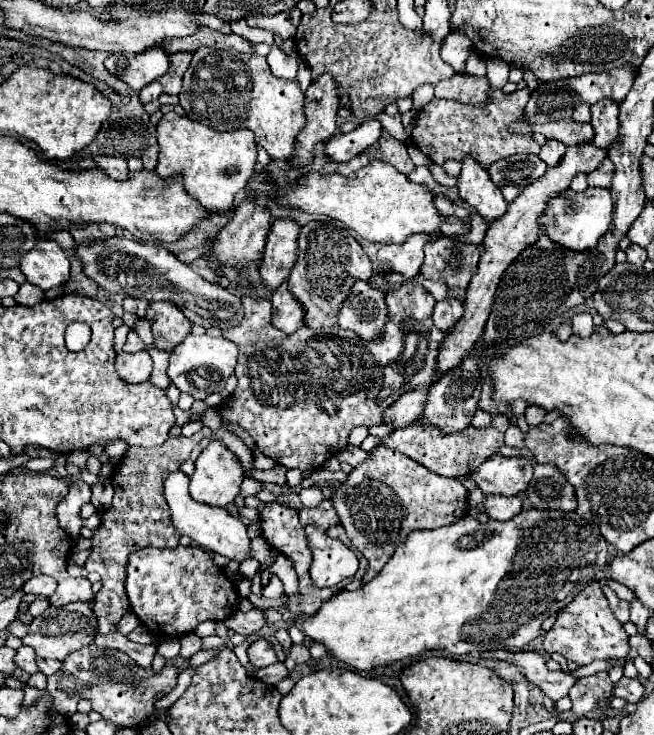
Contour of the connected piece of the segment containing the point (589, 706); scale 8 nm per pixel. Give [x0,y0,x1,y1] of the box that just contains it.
[569,671,613,717]

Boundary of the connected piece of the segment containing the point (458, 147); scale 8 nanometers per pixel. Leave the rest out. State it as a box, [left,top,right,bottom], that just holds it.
[413,89,539,167]

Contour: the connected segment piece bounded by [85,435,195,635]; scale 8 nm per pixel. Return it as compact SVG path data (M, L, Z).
M173 437L159 447L153 449L141 449L141 447L129 447L123 455L123 461L113 469L113 487L115 497L109 511L101 515L101 525L95 529L93 535L93 553L85 563L87 571L97 571L101 575L101 591L93 597L91 607L97 615L99 633L107 635L117 631L119 619L131 611L127 593L125 593L125 573L129 565L129 553L133 549L145 549L151 545L161 547L177 547L179 531L173 527L165 499L163 499L163 479L179 471L179 465L189 459L189 453L195 445L195 439L191 437Z

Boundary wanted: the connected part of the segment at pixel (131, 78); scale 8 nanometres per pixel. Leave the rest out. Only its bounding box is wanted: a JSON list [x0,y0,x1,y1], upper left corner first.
[105,47,167,91]

